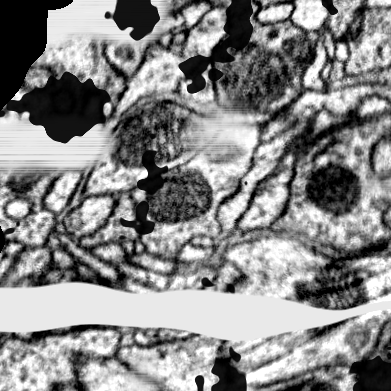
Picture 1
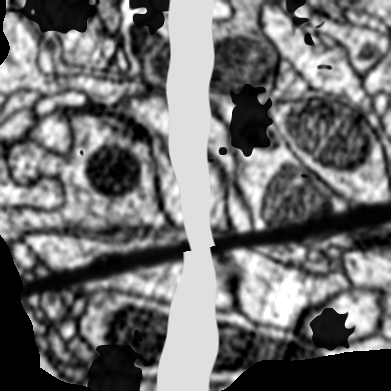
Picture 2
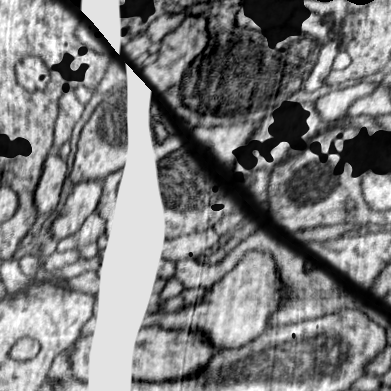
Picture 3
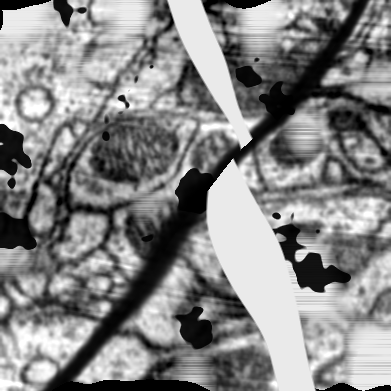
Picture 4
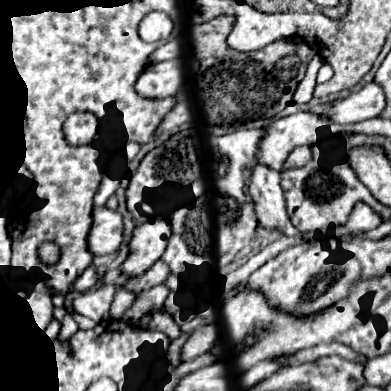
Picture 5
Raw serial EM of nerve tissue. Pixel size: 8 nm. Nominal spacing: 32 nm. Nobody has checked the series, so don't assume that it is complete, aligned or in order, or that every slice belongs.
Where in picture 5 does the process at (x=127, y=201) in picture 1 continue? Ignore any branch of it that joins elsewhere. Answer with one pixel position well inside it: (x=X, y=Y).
(x=159, y=273)

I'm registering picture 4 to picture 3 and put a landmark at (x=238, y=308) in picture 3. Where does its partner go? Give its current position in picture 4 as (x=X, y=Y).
(x=164, y=314)

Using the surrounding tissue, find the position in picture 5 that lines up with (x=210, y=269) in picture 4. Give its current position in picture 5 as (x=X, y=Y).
(x=281, y=302)

